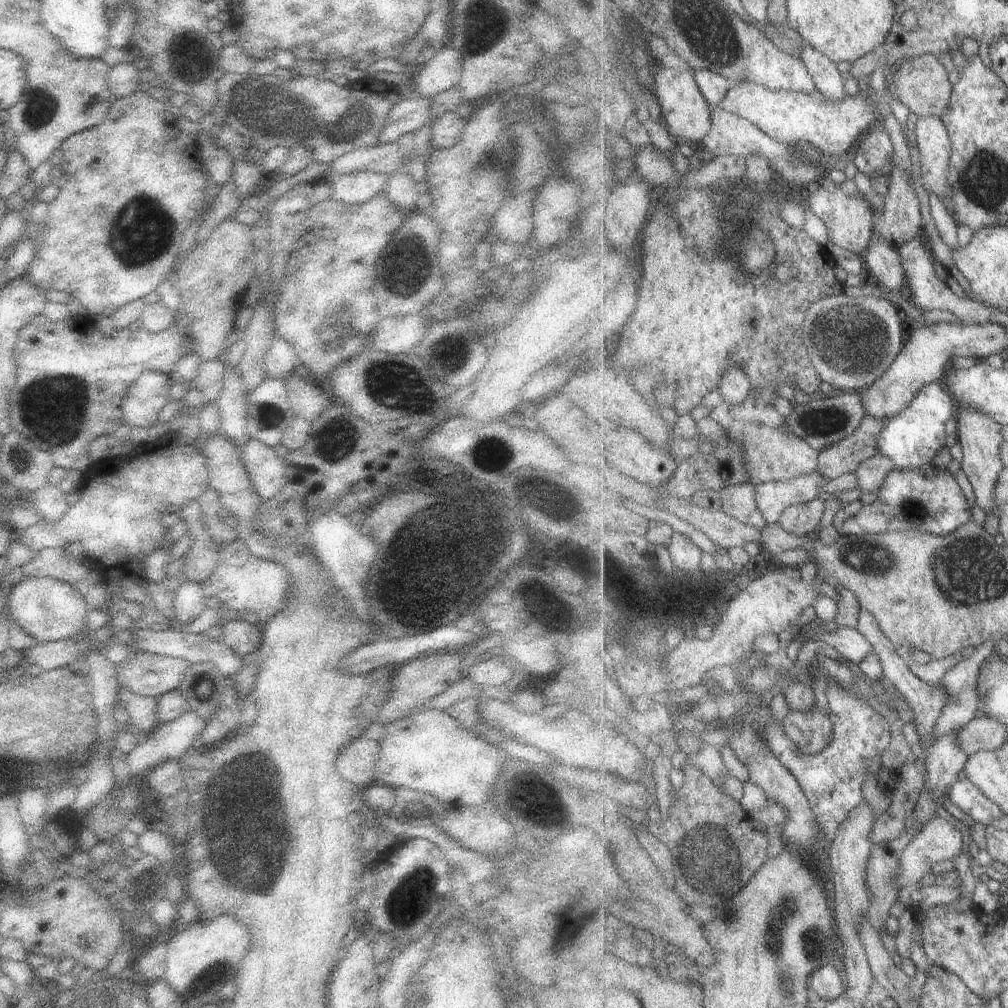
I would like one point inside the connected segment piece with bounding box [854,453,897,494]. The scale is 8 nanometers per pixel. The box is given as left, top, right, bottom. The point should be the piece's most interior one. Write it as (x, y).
(871, 475)

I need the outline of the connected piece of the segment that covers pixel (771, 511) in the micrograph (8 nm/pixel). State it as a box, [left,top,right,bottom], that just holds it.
[756,470,829,525]

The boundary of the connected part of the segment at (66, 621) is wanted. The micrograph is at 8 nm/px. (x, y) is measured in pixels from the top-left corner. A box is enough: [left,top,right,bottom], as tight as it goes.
[7,576,89,642]

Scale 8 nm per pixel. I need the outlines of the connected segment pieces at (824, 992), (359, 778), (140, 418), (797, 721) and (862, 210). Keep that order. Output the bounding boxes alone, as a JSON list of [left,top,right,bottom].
[[809,962,846,1001],[337,735,379,786],[122,368,170,428],[782,706,833,756],[807,190,877,255]]

